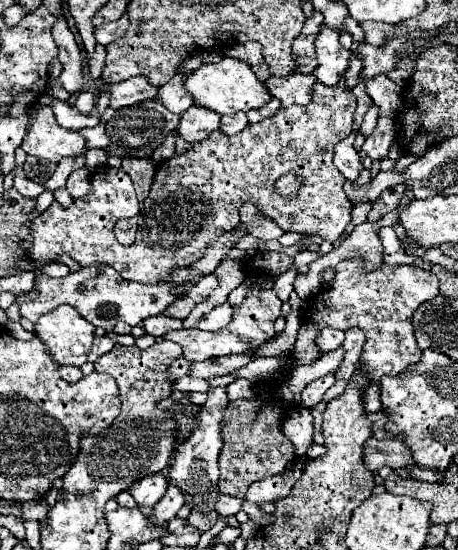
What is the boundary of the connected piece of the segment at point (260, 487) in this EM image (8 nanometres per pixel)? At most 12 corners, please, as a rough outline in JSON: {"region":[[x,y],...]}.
{"region":[[298,459],[274,477],[252,483],[254,503],[284,499],[304,471]]}

